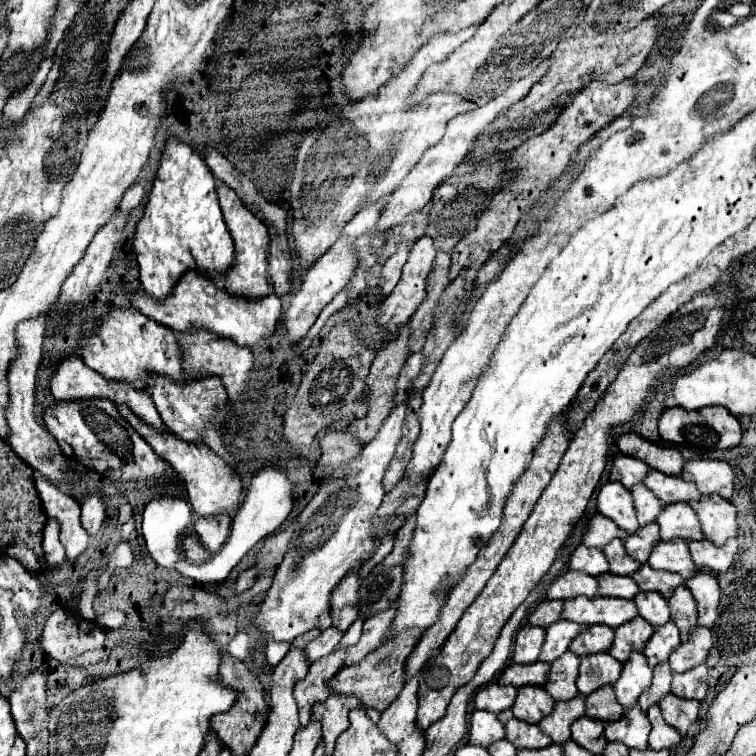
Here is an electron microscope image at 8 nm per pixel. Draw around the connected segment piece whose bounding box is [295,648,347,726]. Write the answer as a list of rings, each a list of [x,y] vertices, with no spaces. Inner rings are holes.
[[[339,648],[329,656],[319,658],[309,666],[307,676],[295,684],[295,700],[299,706],[299,720],[303,726],[309,722],[311,706],[319,700],[327,700],[327,696],[331,694],[329,680],[343,668],[345,654],[347,650]]]

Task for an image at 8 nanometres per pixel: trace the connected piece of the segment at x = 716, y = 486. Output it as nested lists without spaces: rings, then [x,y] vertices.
[[[689,460],[681,474],[693,482],[701,494],[719,494],[731,500],[735,488],[735,472],[725,460]]]

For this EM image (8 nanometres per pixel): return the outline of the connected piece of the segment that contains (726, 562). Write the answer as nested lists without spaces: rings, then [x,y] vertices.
[[[707,540],[689,542],[689,550],[697,568],[709,570],[709,572],[727,572],[737,554],[737,540],[731,540],[727,542],[727,546],[721,546],[721,548],[711,546],[711,542]]]

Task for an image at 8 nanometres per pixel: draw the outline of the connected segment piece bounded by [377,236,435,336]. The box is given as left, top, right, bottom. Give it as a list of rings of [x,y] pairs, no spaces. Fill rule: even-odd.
[[[429,236],[419,238],[415,242],[415,246],[411,248],[409,260],[403,266],[403,272],[401,272],[401,278],[399,278],[395,290],[383,300],[383,304],[377,310],[377,322],[387,328],[387,332],[389,332],[387,336],[393,336],[397,332],[397,328],[401,324],[405,324],[411,318],[411,314],[417,310],[417,306],[425,300],[427,276],[429,276],[429,272],[433,268],[433,256],[435,256],[435,246],[433,246],[433,238],[429,238]]]

